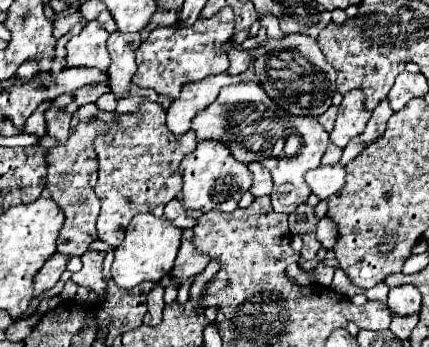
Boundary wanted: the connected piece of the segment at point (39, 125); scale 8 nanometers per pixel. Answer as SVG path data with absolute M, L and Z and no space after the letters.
M45 101L35 110L35 113L27 119L27 125L25 125L25 133L31 133L31 135L37 135L37 137L43 137L47 135L47 125L45 125L44 112L51 104L50 101Z

